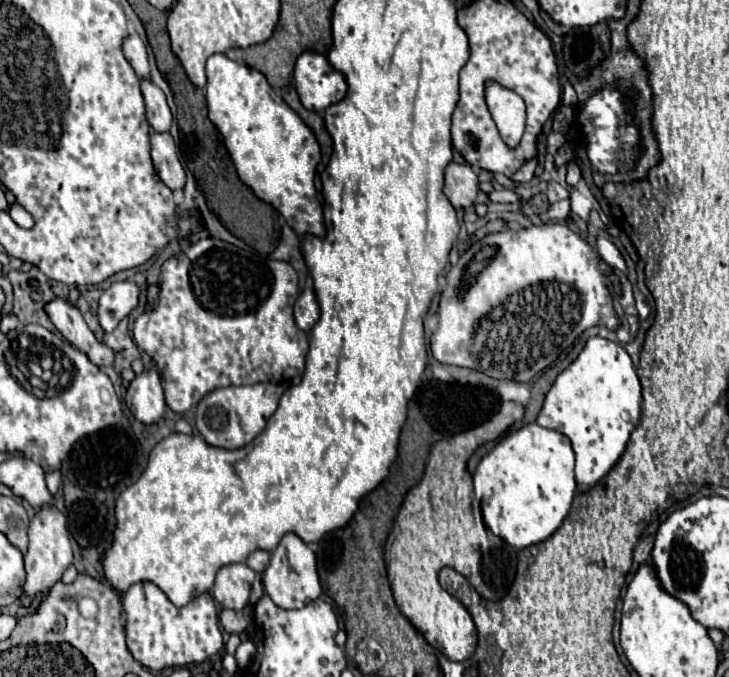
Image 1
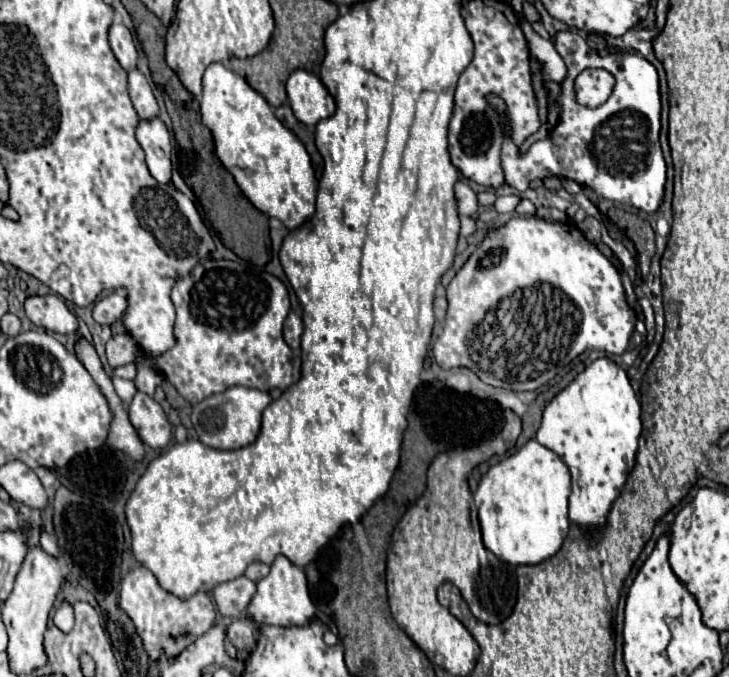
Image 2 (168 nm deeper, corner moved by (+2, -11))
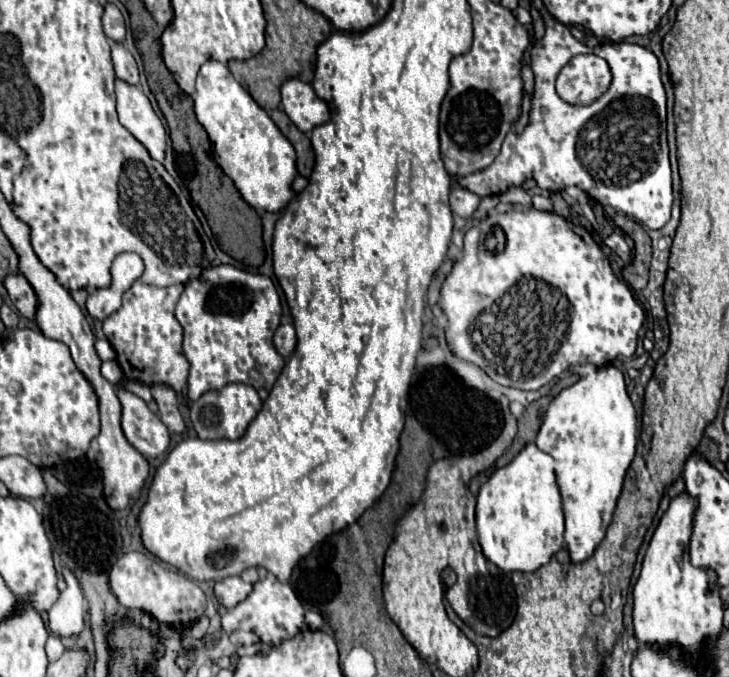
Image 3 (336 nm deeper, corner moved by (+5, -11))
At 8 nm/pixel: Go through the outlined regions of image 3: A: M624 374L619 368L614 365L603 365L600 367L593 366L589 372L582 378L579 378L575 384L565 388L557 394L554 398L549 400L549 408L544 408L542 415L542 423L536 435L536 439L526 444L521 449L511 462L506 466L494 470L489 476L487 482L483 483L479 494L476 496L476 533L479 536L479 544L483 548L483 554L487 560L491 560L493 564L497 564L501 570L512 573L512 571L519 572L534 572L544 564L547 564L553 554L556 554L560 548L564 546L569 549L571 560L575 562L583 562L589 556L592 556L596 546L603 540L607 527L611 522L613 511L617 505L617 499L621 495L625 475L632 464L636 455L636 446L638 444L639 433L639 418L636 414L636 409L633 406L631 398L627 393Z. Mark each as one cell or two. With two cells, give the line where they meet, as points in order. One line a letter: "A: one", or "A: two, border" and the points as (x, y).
A: two, border (534, 441), (555, 462), (556, 484), (560, 493), (563, 513), (563, 540), (565, 545)

